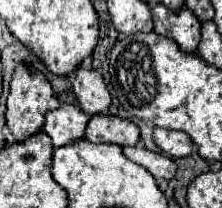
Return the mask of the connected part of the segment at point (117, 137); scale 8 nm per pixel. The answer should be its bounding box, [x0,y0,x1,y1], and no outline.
[85,115,139,147]

